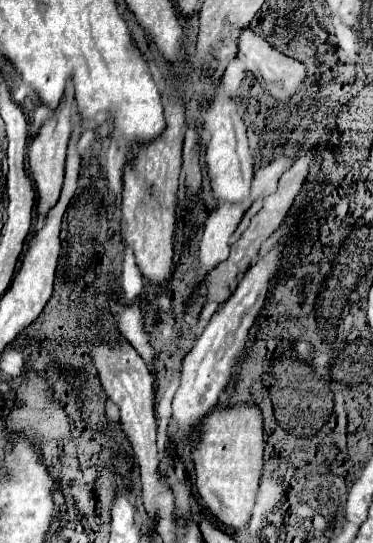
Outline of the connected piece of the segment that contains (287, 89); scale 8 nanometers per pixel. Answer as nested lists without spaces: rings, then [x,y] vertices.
[[[250,29],[244,31],[240,35],[240,51],[238,51],[238,59],[246,65],[246,69],[254,75],[254,79],[262,85],[262,89],[266,89],[272,97],[280,99],[280,101],[286,101],[292,93],[296,93],[296,89],[306,81],[306,67],[296,61],[296,59],[290,59],[282,53],[278,53],[276,49],[272,49],[268,45],[266,39],[258,37],[256,33],[252,33]]]

